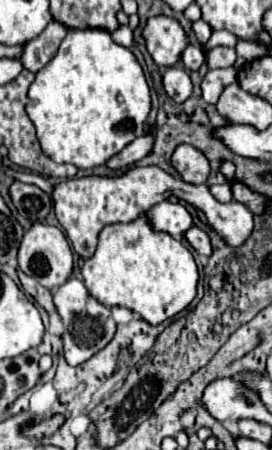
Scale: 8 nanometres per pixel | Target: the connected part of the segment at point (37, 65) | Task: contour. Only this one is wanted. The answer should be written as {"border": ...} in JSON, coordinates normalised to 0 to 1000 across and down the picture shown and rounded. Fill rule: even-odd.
{"border":[[[191,44],[147,80],[132,80],[125,89],[88,98],[88,116],[74,124],[81,147],[96,156],[110,156],[118,164],[132,164],[147,151],[162,151],[213,116],[213,102],[235,89],[243,71],[250,71],[250,62],[235,62],[228,53]]]}

